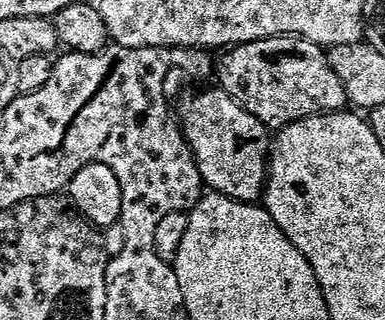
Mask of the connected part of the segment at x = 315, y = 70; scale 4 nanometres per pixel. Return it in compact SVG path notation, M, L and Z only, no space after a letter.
M284 38L242 42L226 49L215 66L216 85L220 90L269 132L280 132L296 122L340 111L347 102L344 87L322 59L320 62L296 54L289 46Z

